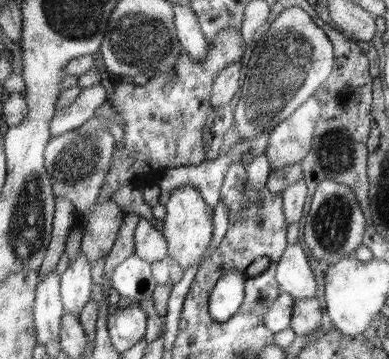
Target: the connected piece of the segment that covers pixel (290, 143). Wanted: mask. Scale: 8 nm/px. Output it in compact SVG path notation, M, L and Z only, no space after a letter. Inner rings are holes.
M311 98L311 102L305 101L289 118L280 122L270 131L267 147L264 154L268 158L270 170L279 170L282 166L289 166L302 161L310 151L312 138L316 127L317 118L321 114L321 104Z

